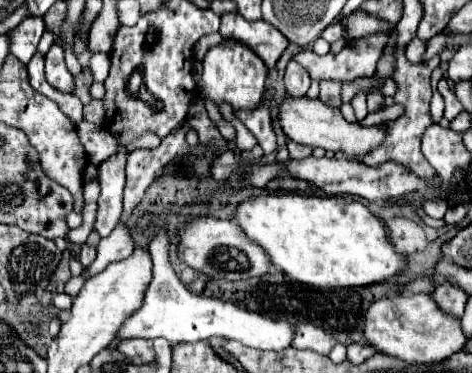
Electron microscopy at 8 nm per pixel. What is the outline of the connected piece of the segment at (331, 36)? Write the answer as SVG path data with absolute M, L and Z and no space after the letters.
M333 22L333 26L329 26L323 34L321 34L321 38L325 38L329 44L333 44L337 38L341 38L343 36L343 26L341 26L341 22Z

